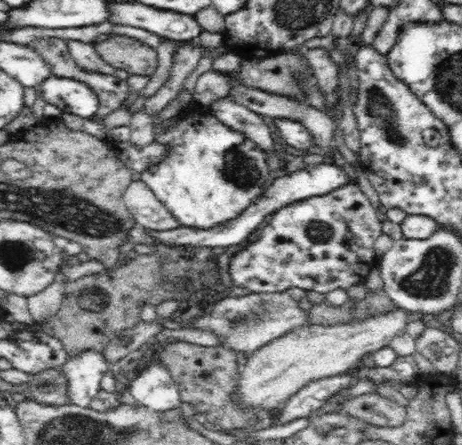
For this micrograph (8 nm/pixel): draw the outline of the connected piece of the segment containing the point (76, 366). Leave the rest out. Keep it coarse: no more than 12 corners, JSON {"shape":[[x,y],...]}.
{"shape":[[86,350],[70,356],[60,370],[67,396],[88,408],[111,364]]}

